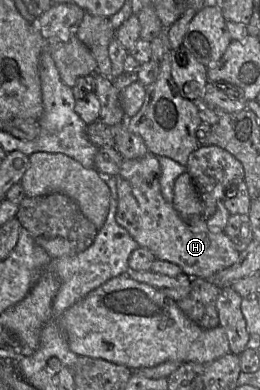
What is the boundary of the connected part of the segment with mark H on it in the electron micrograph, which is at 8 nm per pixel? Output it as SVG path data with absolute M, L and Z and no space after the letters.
M148 153L138 159L123 160L116 180L118 206L116 222L138 243L150 250L157 260L178 265L190 278L211 278L234 265L240 253L224 232L211 231L203 217L184 221L172 203L162 196L161 167L158 157Z

